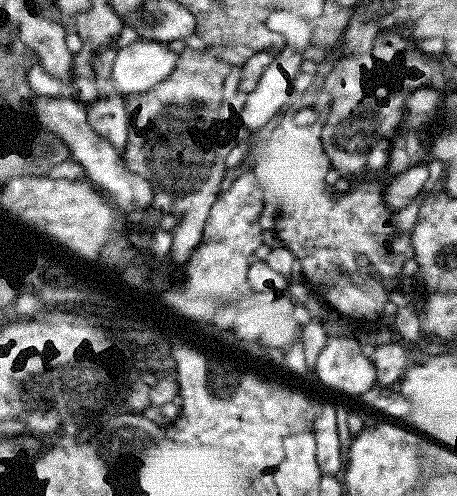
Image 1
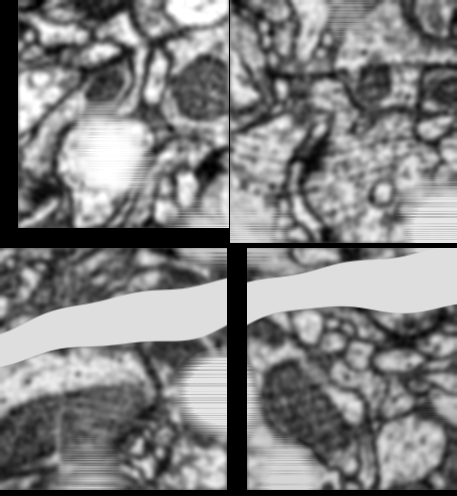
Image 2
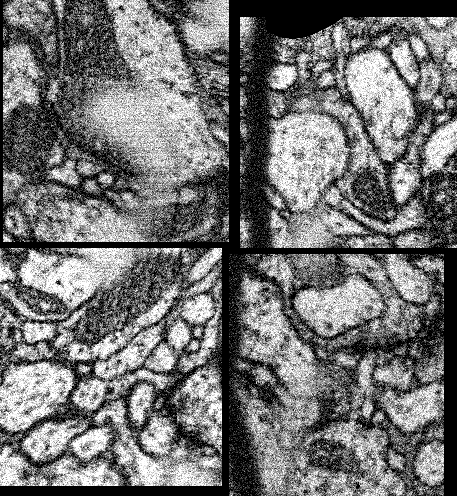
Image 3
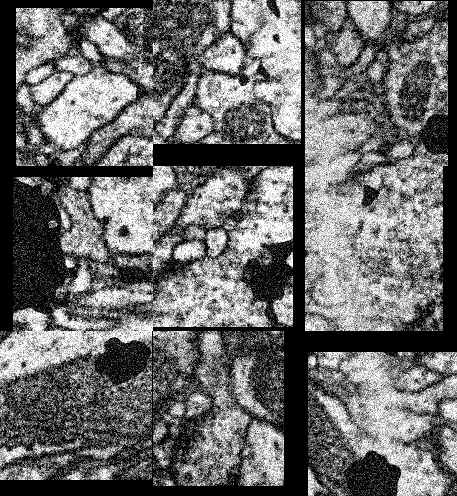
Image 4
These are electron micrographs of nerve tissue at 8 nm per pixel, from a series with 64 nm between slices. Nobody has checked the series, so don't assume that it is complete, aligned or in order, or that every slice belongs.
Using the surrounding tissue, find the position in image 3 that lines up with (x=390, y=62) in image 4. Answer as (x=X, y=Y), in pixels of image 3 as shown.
(x=369, y=432)

